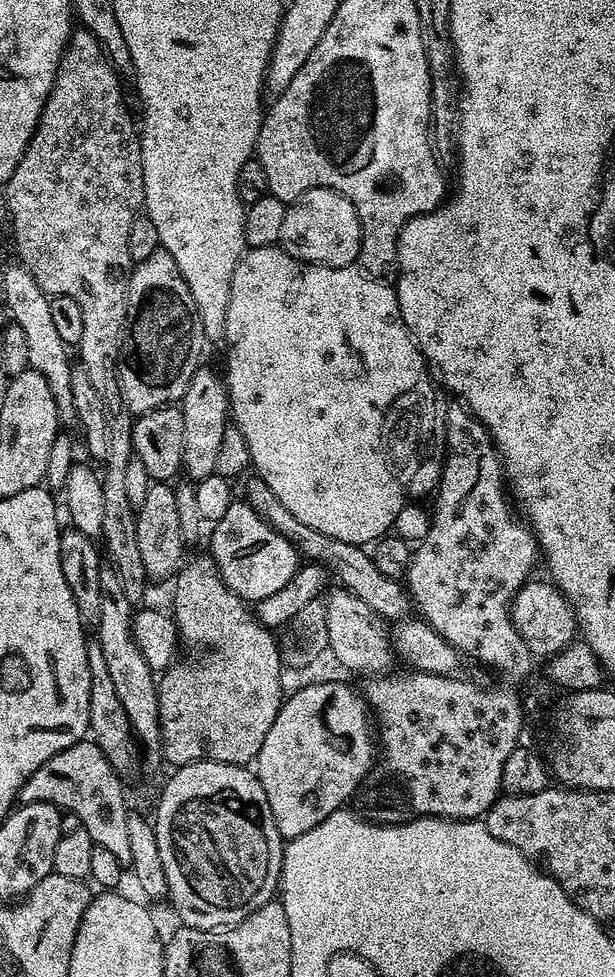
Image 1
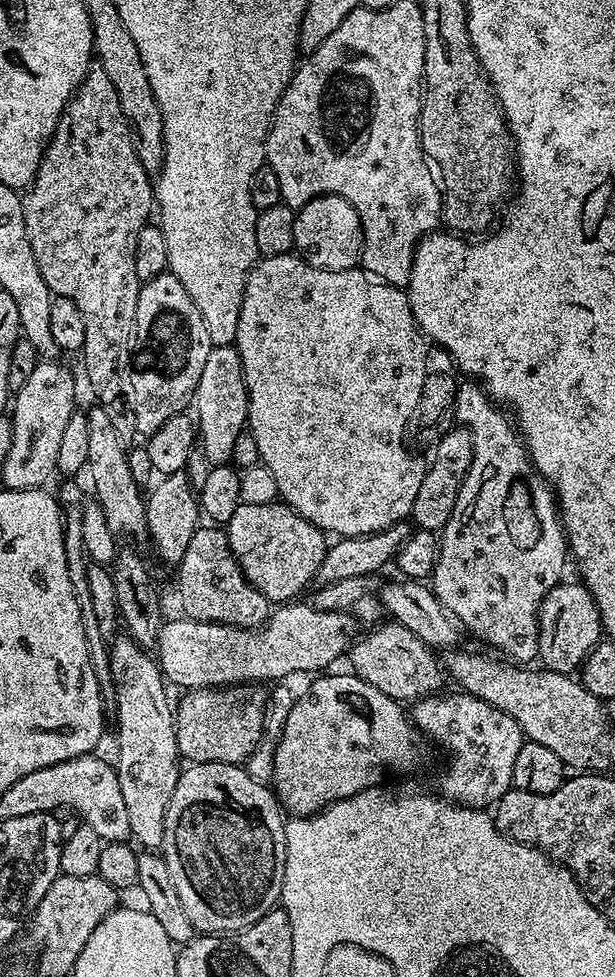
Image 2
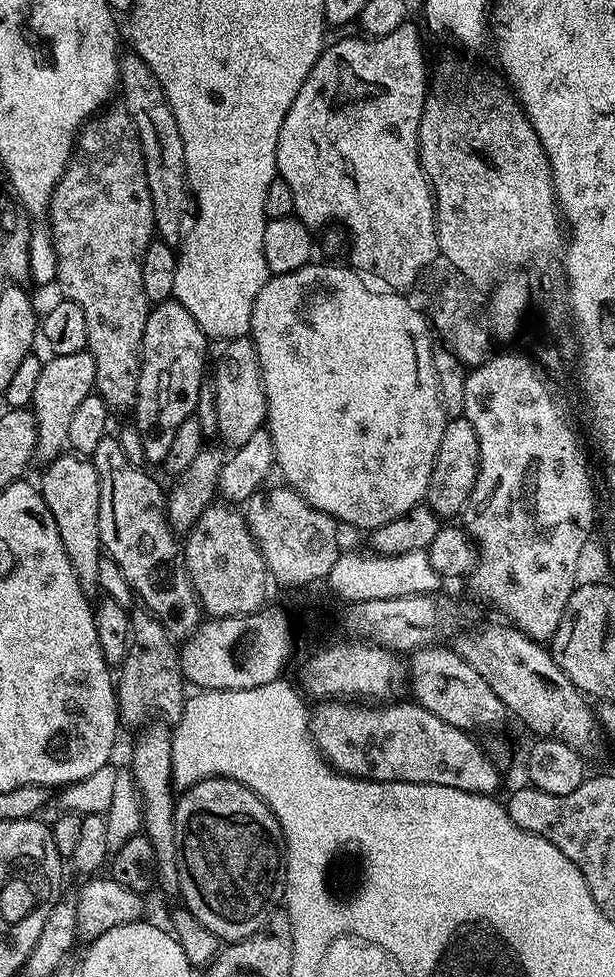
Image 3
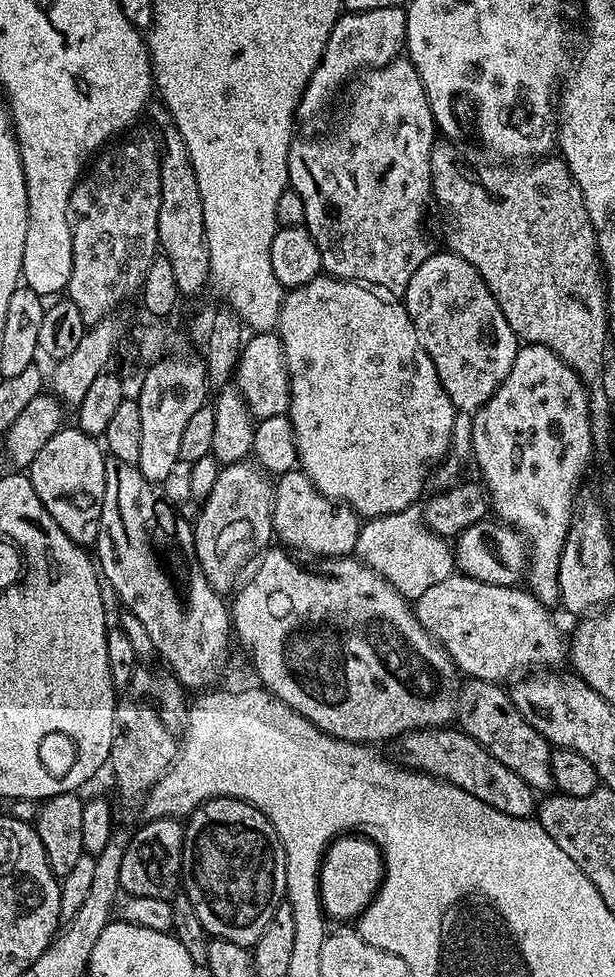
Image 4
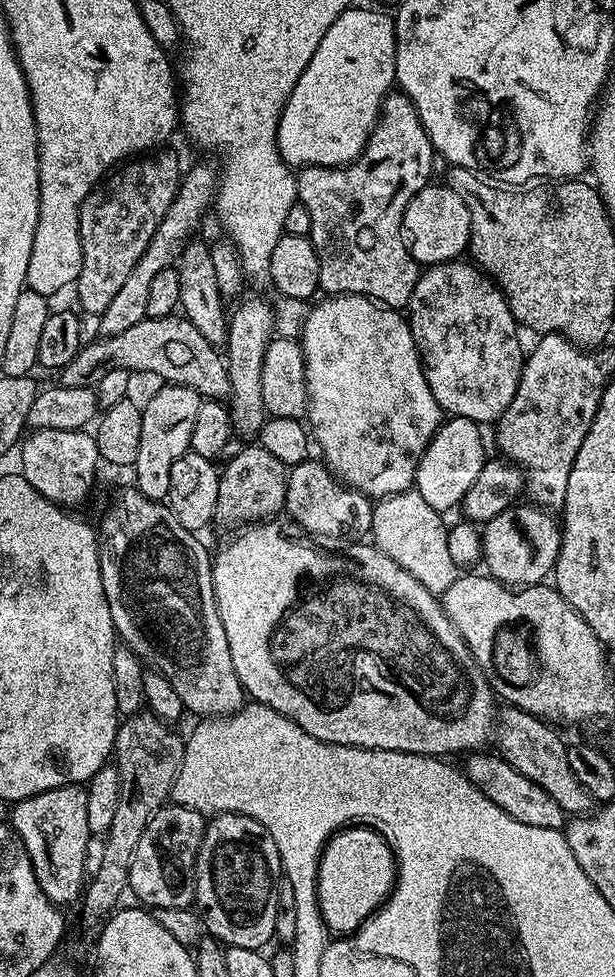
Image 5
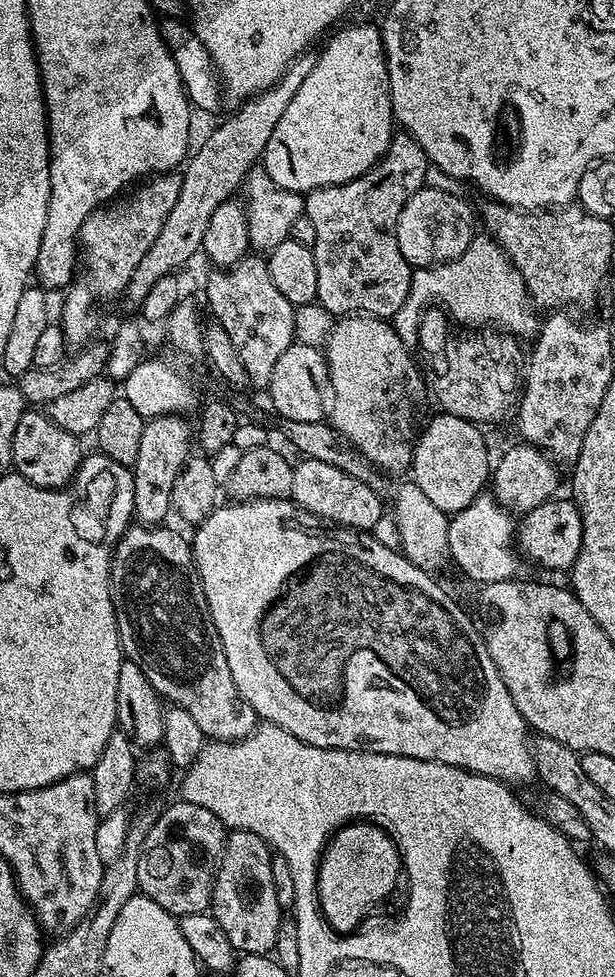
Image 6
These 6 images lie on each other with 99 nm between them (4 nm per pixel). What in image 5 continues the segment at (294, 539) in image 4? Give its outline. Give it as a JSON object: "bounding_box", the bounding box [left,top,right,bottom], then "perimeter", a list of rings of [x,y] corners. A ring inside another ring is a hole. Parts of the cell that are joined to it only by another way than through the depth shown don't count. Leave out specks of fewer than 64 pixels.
{"bounding_box":[284,458,373,541],"perimeter":[[[307,458],[300,464],[289,467],[284,499],[287,515],[296,523],[297,528],[312,538],[325,536],[328,540],[359,541],[367,537],[371,533],[373,501],[364,493],[337,480],[327,464],[316,460]]]}

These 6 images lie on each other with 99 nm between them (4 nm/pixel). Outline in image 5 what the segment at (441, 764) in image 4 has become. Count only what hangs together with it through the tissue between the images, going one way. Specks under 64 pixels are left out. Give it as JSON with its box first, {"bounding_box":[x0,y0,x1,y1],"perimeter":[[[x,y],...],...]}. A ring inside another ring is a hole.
{"bounding_box":[462,750,566,830],"perimeter":[[[477,750],[465,760],[468,761],[462,764],[464,775],[482,790],[482,794],[486,794],[486,798],[490,798],[490,802],[494,802],[494,806],[502,806],[510,818],[526,822],[526,826],[543,826],[545,830],[561,830],[565,827],[566,813],[562,806],[558,806],[558,802],[554,802],[554,798],[550,798],[550,794],[546,794],[538,782],[530,782],[526,774],[518,774],[518,770],[501,760],[499,755],[492,753],[491,756],[488,750]]]}

